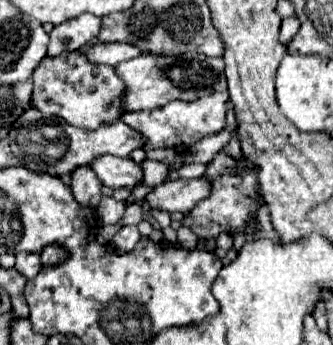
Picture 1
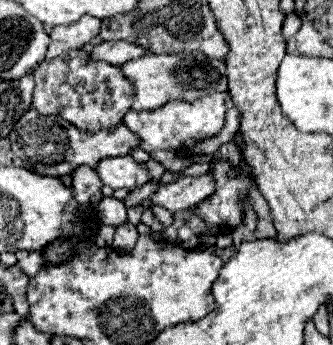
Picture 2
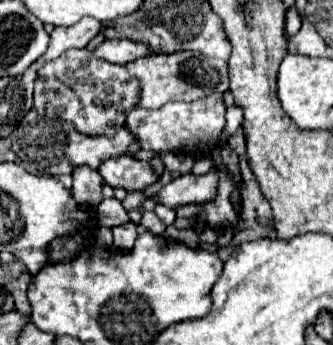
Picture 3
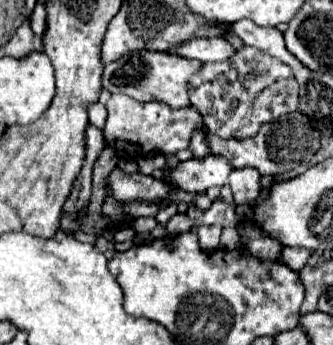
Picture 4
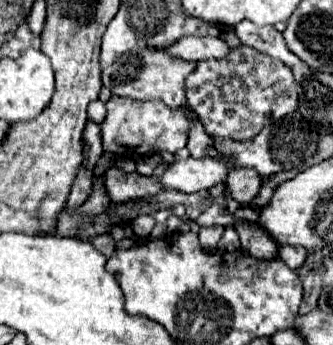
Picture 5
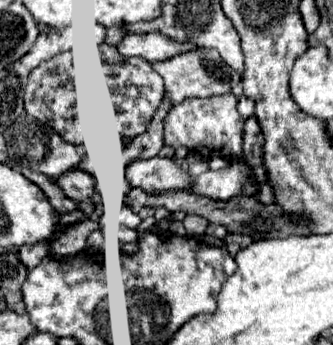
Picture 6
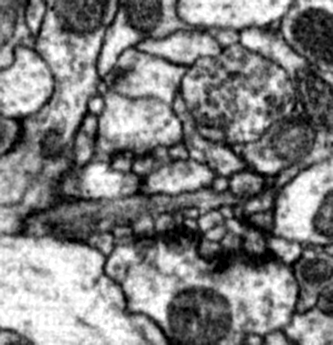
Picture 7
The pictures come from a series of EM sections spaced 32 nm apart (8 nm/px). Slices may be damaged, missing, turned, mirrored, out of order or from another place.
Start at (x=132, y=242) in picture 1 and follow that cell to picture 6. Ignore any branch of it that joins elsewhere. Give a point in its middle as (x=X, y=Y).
(x=124, y=235)

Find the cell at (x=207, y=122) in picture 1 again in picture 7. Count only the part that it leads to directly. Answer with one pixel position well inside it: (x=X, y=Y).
(x=130, y=128)

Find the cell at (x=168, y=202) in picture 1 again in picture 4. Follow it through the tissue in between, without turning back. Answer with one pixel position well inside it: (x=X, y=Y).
(x=134, y=187)

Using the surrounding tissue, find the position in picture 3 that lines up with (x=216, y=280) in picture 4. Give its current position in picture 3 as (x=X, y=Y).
(x=116, y=280)

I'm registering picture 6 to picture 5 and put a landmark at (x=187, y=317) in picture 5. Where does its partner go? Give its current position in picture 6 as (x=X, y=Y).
(x=153, y=316)

